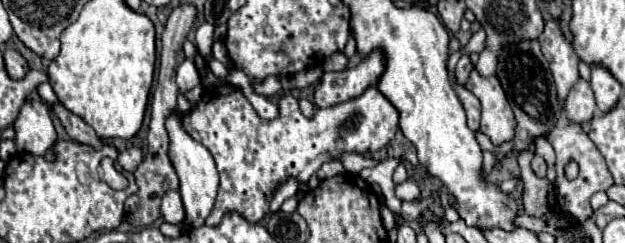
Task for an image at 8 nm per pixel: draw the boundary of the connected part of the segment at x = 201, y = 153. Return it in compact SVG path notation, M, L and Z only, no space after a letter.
M178 109L172 111L166 117L166 131L168 131L168 137L170 137L168 157L170 157L176 173L178 173L178 179L180 179L180 195L182 195L184 209L186 209L186 225L188 227L200 227L200 225L204 225L204 219L212 211L216 191L218 191L218 171L216 171L216 165L214 165L214 159L204 145L194 141L184 131Z

